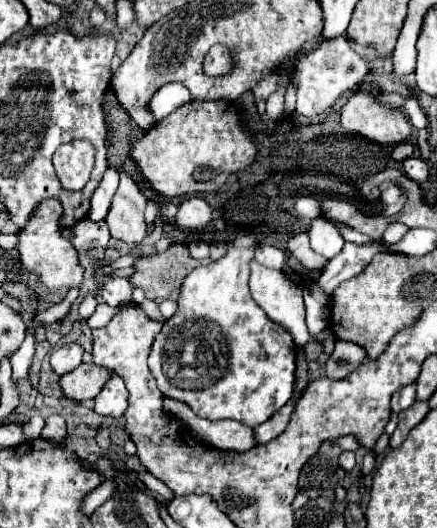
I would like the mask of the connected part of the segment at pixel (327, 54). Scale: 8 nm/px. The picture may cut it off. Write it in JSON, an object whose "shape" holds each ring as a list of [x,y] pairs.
{"shape":[[[333,38],[333,40],[325,40],[315,52],[307,54],[307,56],[297,56],[295,58],[295,72],[293,74],[279,74],[269,72],[263,76],[263,80],[253,88],[253,94],[261,100],[267,100],[269,94],[275,92],[277,82],[297,82],[299,90],[297,90],[297,114],[303,116],[317,116],[325,110],[329,110],[337,98],[341,98],[345,92],[355,90],[371,72],[371,62],[361,58],[359,54],[355,54],[347,42],[347,38]]]}

